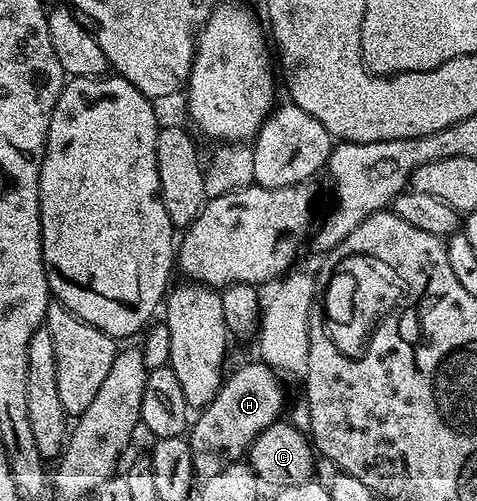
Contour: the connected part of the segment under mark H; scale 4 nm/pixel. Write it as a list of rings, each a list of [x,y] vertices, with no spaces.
[[[260,359],[236,369],[225,376],[220,390],[205,409],[199,410],[200,417],[191,422],[186,440],[191,448],[191,461],[199,480],[214,477],[226,466],[239,462],[252,445],[252,440],[266,427],[281,420],[284,409],[284,385],[281,374]]]

